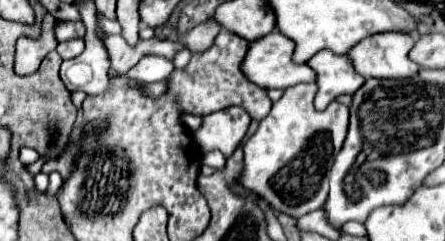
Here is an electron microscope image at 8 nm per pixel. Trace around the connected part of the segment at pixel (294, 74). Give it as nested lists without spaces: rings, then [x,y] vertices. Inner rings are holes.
[[[279,30],[263,36],[261,40],[253,42],[249,46],[249,52],[243,60],[243,72],[245,76],[259,84],[259,86],[265,86],[265,88],[289,88],[289,86],[295,86],[295,84],[301,84],[301,82],[315,82],[315,74],[313,74],[313,68],[307,66],[307,64],[295,64],[293,62],[293,40],[291,38],[285,38]]]

